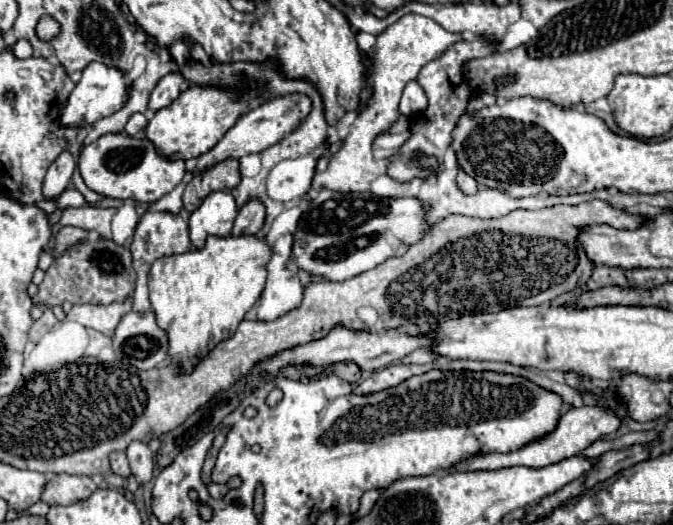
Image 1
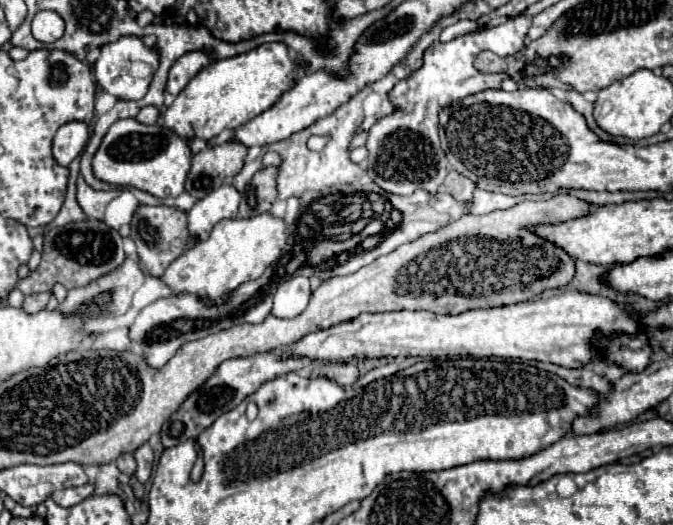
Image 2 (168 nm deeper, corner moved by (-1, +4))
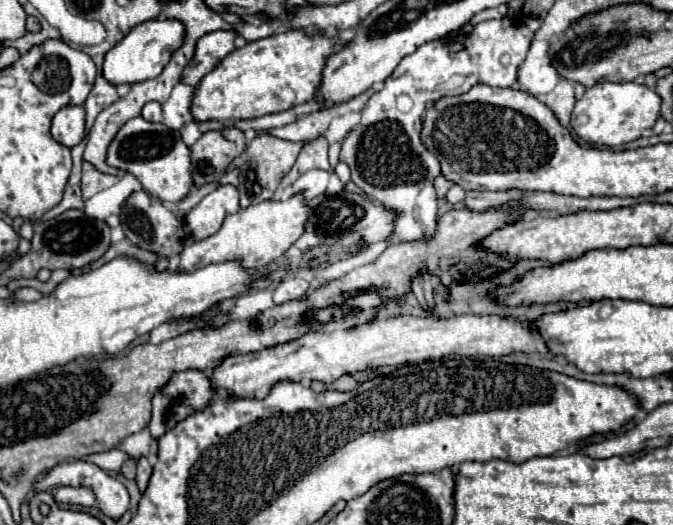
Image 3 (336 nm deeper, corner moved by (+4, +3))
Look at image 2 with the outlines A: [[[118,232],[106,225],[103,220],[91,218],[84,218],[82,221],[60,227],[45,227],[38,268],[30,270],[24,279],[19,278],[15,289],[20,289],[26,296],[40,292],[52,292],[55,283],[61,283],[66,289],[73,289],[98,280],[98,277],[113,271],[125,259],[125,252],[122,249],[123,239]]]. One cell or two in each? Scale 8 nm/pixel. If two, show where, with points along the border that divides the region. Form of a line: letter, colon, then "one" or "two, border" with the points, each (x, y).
A: one

